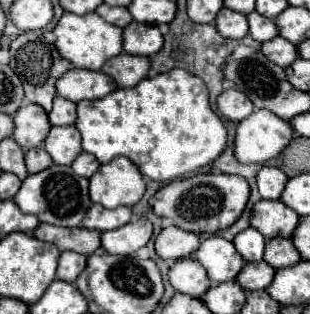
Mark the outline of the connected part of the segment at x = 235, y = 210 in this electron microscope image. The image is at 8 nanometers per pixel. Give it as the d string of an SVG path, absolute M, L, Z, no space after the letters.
M201 173L183 181L173 181L157 191L151 199L151 209L159 217L171 219L177 227L195 233L215 233L231 227L243 213L249 201L249 183L239 175Z

